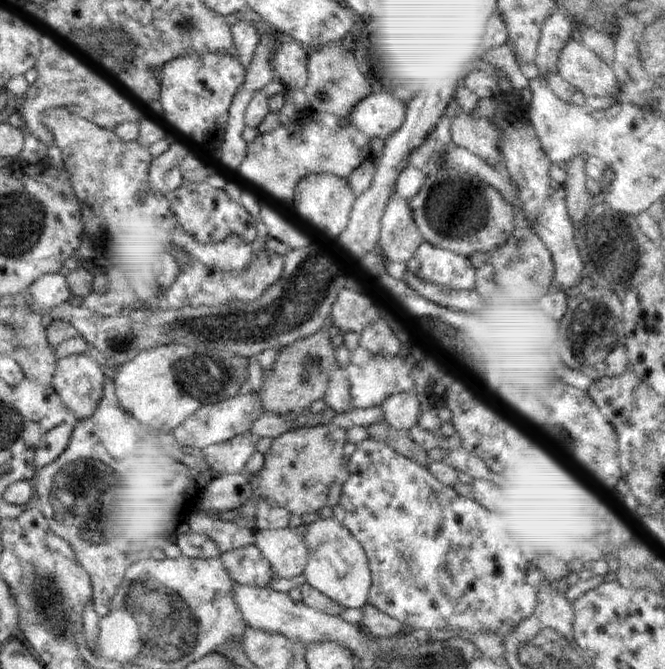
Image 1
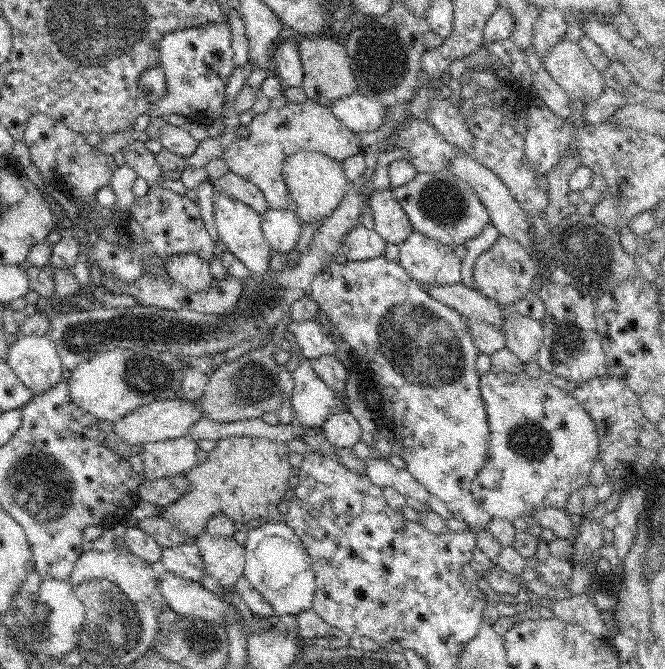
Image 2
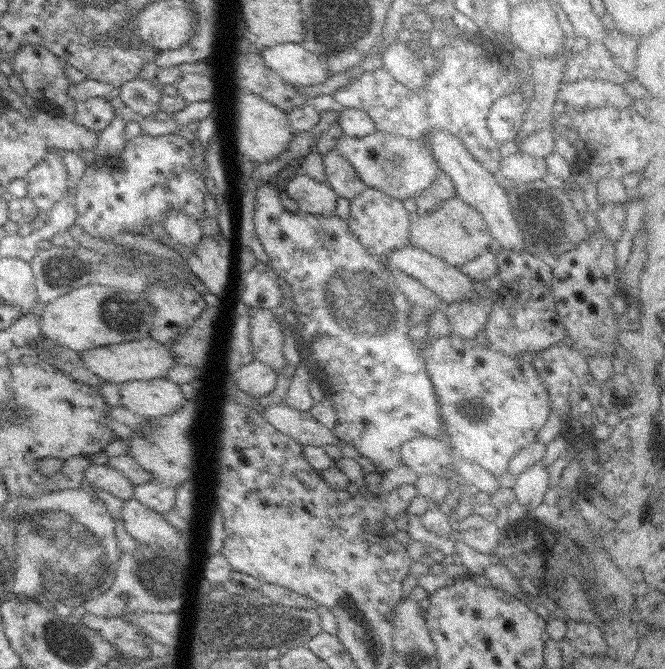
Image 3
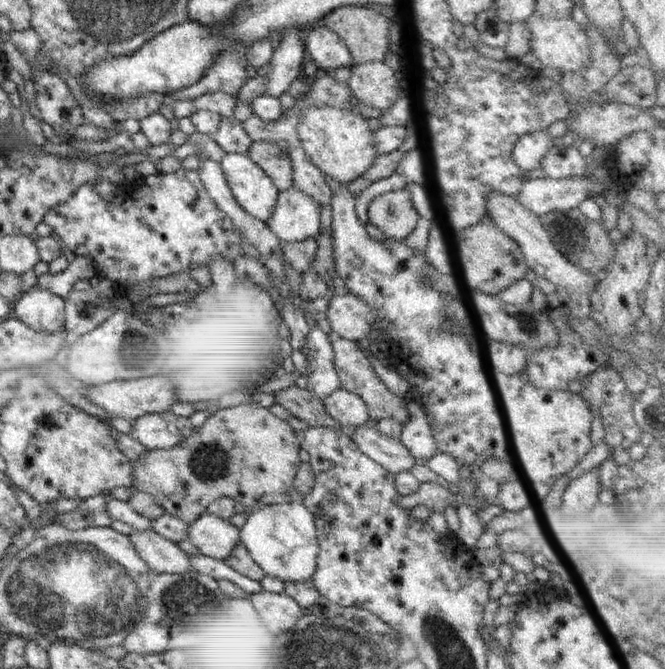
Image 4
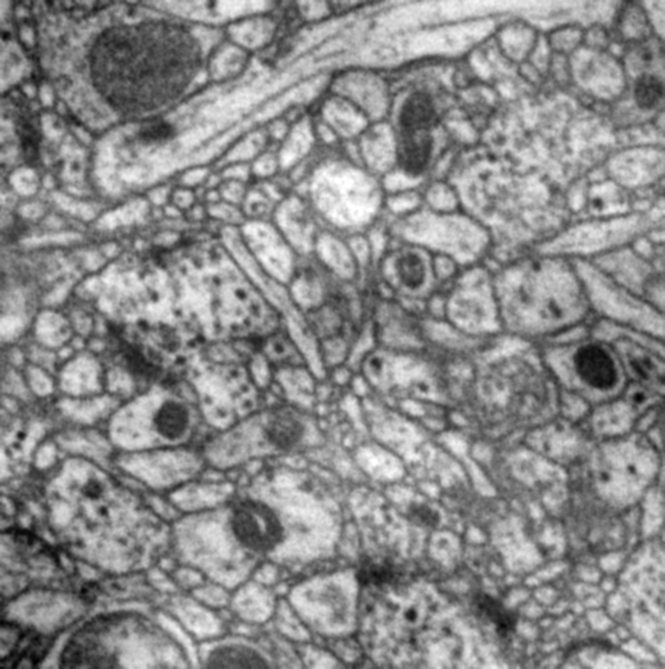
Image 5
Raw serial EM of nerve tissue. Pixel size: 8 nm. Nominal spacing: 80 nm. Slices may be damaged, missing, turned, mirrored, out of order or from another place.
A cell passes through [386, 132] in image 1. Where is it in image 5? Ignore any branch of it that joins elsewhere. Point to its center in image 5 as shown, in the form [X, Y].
[379, 147]

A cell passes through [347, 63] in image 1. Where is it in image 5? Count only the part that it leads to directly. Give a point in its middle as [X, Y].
[371, 93]

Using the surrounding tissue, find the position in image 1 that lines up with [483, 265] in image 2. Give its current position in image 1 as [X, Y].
[497, 267]

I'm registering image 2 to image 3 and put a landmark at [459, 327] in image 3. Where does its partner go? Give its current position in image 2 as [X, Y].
[511, 364]

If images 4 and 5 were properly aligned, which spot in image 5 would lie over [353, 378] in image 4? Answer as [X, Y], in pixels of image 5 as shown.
[392, 437]

